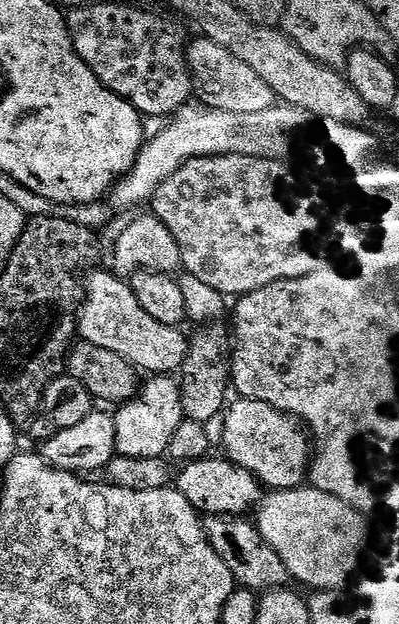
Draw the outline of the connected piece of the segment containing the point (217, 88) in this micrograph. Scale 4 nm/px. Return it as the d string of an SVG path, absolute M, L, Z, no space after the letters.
M197 37L188 44L189 72L193 78L193 90L196 98L206 108L222 110L226 113L260 113L271 109L278 102L277 94L255 73L244 61L239 61L235 53L227 53L223 45L215 45L215 41Z

